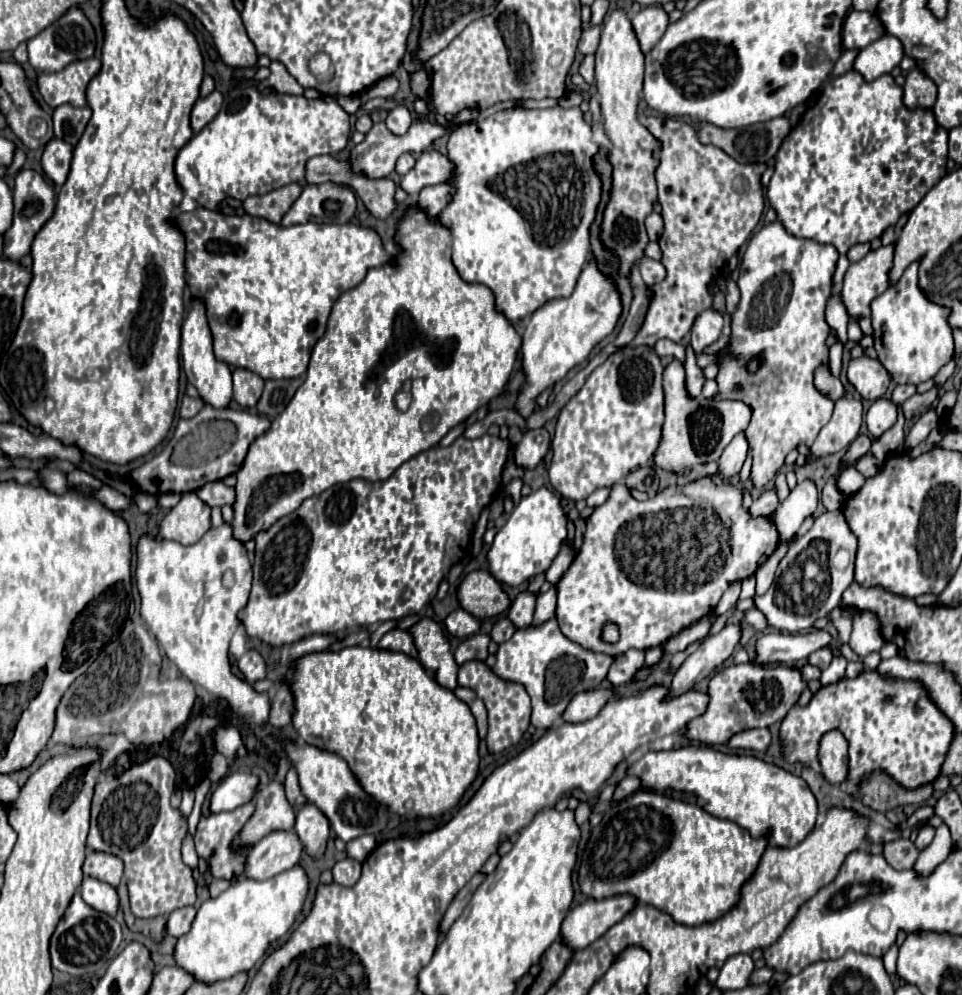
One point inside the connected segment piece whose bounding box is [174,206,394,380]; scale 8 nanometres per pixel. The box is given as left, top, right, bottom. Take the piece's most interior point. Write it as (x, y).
(269, 289)

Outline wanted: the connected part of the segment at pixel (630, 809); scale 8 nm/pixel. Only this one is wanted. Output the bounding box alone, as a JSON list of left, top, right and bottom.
[578,790,768,926]

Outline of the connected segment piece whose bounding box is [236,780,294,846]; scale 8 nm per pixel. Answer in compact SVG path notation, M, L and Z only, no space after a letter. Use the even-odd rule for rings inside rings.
M276 780L268 784L258 784L256 790L256 812L238 836L240 846L254 846L266 834L274 830L294 828L294 810L284 796L284 786Z

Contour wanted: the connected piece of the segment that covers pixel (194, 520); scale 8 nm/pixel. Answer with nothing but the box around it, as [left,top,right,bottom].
[160,492,210,544]

